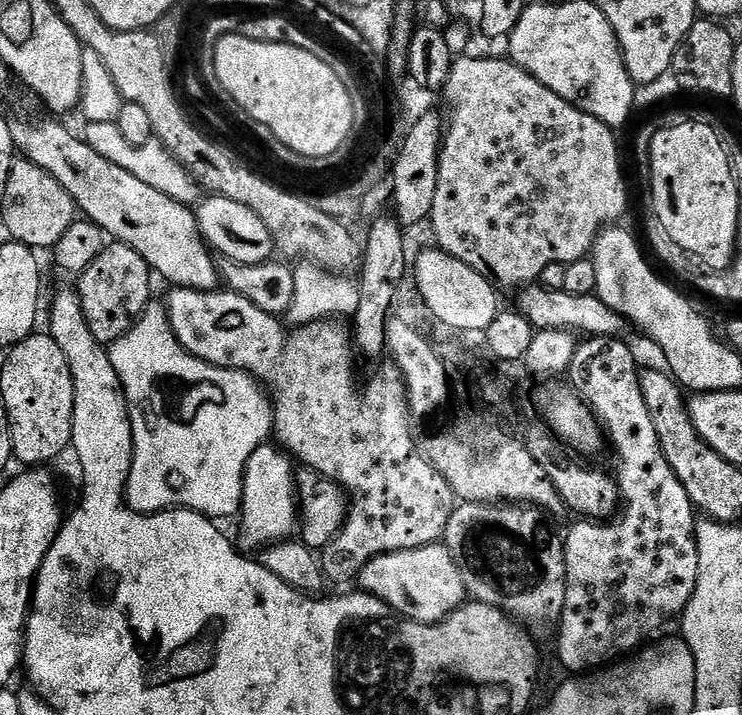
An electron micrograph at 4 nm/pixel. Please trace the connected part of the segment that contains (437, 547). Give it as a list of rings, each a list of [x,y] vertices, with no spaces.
[[[440,542],[427,544],[424,548],[388,552],[384,556],[375,556],[360,571],[358,584],[369,596],[378,597],[381,605],[388,607],[389,604],[393,608],[393,610],[391,609],[393,613],[401,612],[402,615],[409,616],[407,618],[409,621],[418,624],[436,624],[448,617],[451,612],[456,611],[466,600],[464,583],[460,577],[458,566],[454,562],[450,550]]]

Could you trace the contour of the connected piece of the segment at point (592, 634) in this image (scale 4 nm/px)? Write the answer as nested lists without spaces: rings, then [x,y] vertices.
[[[588,336],[581,339],[576,345],[572,364],[566,371],[567,378],[572,379],[570,384],[576,395],[591,408],[600,421],[607,443],[608,440],[612,443],[612,452],[616,455],[614,479],[622,505],[622,514],[607,522],[581,519],[578,522],[581,524],[574,525],[568,537],[565,535],[562,540],[567,584],[558,626],[558,658],[570,674],[595,671],[619,659],[620,654],[624,656],[641,647],[645,643],[644,638],[652,635],[668,617],[677,617],[683,613],[696,589],[698,513],[682,482],[678,482],[674,470],[670,470],[666,454],[662,454],[658,430],[654,430],[654,418],[650,418],[650,410],[646,410],[646,398],[642,398],[640,373],[631,346],[624,338],[614,336]]]

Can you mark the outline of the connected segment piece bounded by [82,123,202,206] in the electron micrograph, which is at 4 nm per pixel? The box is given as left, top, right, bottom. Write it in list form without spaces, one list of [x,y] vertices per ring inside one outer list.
[[[87,123],[82,130],[82,135],[92,150],[97,150],[98,154],[114,162],[116,166],[121,166],[136,178],[141,179],[148,186],[160,189],[162,194],[166,194],[170,199],[177,200],[179,204],[195,205],[201,199],[202,189],[193,180],[190,173],[185,170],[184,165],[176,161],[167,151],[164,144],[153,138],[144,146],[134,147],[125,142],[122,132],[118,130],[116,124],[112,123]]]

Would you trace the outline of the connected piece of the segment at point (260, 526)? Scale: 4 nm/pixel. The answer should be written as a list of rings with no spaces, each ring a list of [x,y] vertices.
[[[265,442],[260,445],[258,450],[254,450],[254,454],[244,471],[244,489],[242,490],[238,513],[241,528],[240,536],[244,539],[245,546],[243,545],[243,547],[245,549],[256,548],[255,550],[260,550],[267,545],[287,540],[293,535],[298,524],[298,497],[296,495],[294,467],[292,468],[291,463],[293,464],[293,461],[288,453],[271,443]]]

